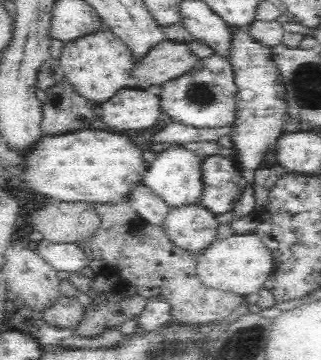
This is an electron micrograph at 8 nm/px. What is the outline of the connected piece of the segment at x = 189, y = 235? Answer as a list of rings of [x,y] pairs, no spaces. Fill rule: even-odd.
[[[184,206],[171,210],[162,227],[178,248],[197,255],[218,239],[220,226],[206,208]]]

